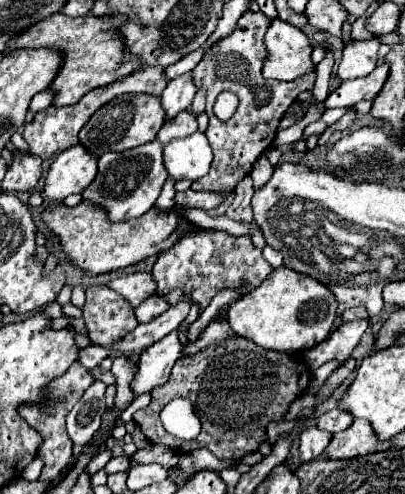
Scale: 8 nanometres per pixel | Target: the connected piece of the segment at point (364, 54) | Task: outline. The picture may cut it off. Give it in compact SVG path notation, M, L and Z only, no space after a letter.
M374 35L368 41L358 41L350 37L344 43L342 61L338 65L338 77L342 81L348 81L348 79L366 77L368 73L372 73L378 63L378 47L380 47L378 35Z

